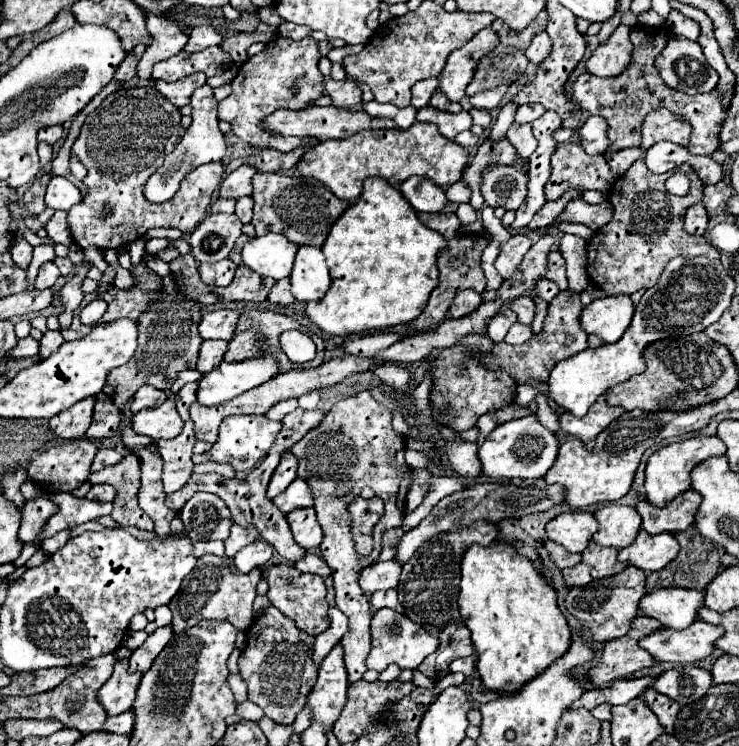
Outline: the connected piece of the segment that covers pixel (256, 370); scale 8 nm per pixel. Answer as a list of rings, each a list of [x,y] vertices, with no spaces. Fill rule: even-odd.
[[[271,354],[241,360],[241,362],[221,362],[209,374],[203,374],[197,392],[197,402],[213,406],[231,400],[255,386],[265,384],[279,374],[279,360]]]

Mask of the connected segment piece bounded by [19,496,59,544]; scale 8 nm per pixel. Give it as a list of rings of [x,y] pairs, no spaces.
[[[47,496],[31,500],[31,502],[25,502],[25,508],[21,512],[23,514],[23,522],[21,522],[21,528],[19,528],[19,540],[21,542],[29,542],[29,544],[39,542],[39,536],[43,532],[45,522],[57,510],[59,510],[57,504],[47,500]]]

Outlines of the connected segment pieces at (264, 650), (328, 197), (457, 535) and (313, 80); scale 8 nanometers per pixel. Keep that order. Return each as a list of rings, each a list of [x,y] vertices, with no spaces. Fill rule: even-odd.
[[[269,606],[247,630],[247,648],[239,660],[241,676],[249,686],[249,700],[277,724],[293,724],[297,712],[307,702],[307,694],[317,682],[317,668],[311,660],[313,642],[315,640],[305,636],[305,632],[297,632],[295,624],[273,606]]]
[[[255,174],[253,176],[253,200],[255,200],[255,214],[251,224],[255,226],[257,236],[277,232],[287,236],[293,244],[301,246],[315,246],[321,248],[331,226],[337,218],[347,210],[351,202],[339,200],[329,188],[321,182],[303,178],[303,176],[289,176],[289,174]]]
[[[477,520],[469,528],[461,528],[457,532],[443,532],[437,540],[427,540],[421,548],[413,554],[409,562],[403,564],[401,582],[397,592],[401,596],[401,604],[405,608],[405,616],[409,616],[419,626],[431,626],[429,632],[439,638],[439,648],[433,656],[427,656],[421,662],[421,672],[431,680],[441,680],[441,676],[449,674],[449,662],[455,658],[465,658],[473,654],[471,632],[465,626],[459,614],[459,580],[461,580],[461,560],[469,546],[489,546],[497,540],[497,524]]]
[[[277,36],[271,40],[263,52],[251,56],[237,72],[235,80],[231,82],[231,96],[219,102],[219,120],[225,120],[231,124],[231,130],[235,136],[245,140],[249,146],[257,148],[275,148],[281,152],[291,152],[297,146],[311,148],[319,140],[311,138],[287,138],[287,136],[265,136],[257,124],[269,116],[269,112],[275,112],[277,108],[307,108],[313,100],[323,96],[323,74],[317,68],[319,62],[319,50],[317,42],[307,36],[303,40],[291,40]]]

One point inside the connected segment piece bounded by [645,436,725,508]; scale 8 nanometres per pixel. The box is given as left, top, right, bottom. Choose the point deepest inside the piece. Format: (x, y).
(668, 473)

